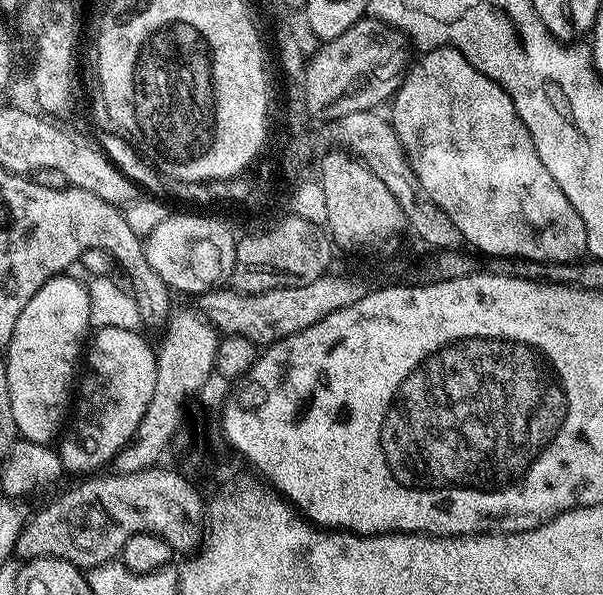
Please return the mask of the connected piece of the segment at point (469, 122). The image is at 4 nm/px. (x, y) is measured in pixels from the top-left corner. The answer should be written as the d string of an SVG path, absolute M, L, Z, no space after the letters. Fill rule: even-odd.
M431 48L423 51L419 56L422 57L419 60L417 57L409 65L408 71L399 83L397 92L392 97L388 119L400 138L412 170L416 170L416 178L420 178L420 186L424 186L424 190L428 190L428 198L432 198L432 202L436 202L436 206L440 206L440 210L444 210L444 214L448 214L448 218L452 218L452 222L456 222L456 230L460 230L463 241L467 245L470 243L471 249L479 248L482 254L542 260L546 264L568 264L577 261L578 255L583 255L586 252L584 222L580 222L580 214L576 214L572 202L568 202L568 198L564 198L564 190L560 190L560 186L556 186L556 178L552 178L552 174L548 174L544 162L540 162L540 154L536 154L536 146L532 146L532 134L528 134L528 126L524 126L524 122L520 122L520 114L516 114L516 106L512 106L512 98L508 98L505 90L496 82L492 82L492 78L480 74L480 70L476 70L476 66L472 66L472 62L468 62L468 58L464 58L464 54L460 54L460 50Z

